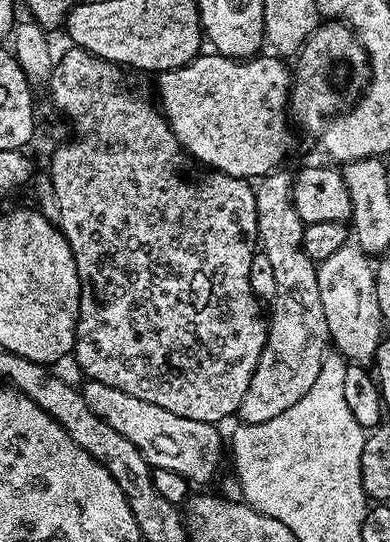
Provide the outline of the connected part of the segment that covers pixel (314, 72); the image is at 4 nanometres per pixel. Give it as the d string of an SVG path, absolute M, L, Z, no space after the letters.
M323 22L307 37L297 52L298 64L292 67L289 114L308 134L321 136L331 119L350 110L356 100L370 86L370 59L353 27L341 22Z

